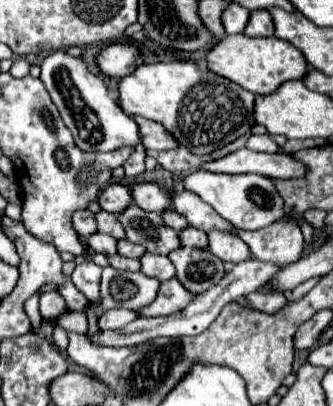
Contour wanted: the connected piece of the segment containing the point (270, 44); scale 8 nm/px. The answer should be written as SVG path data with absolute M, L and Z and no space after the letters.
M245 34L221 38L207 54L207 68L215 74L239 84L253 94L273 94L287 80L301 80L309 72L305 56L287 40L279 38L247 38Z

